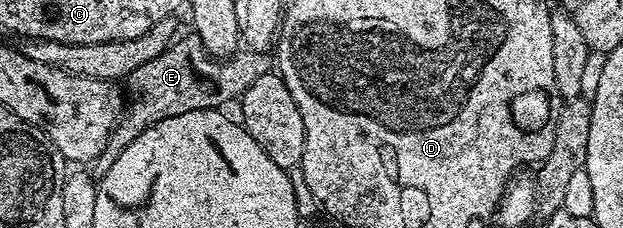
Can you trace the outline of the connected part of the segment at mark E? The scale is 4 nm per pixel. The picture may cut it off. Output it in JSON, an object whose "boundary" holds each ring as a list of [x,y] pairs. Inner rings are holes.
{"boundary":[[[195,35],[178,36],[162,53],[155,55],[151,63],[143,63],[143,67],[135,67],[131,75],[126,77],[123,85],[131,100],[126,104],[117,126],[107,139],[107,147],[103,147],[100,155],[91,163],[94,178],[101,178],[111,171],[111,163],[127,151],[127,147],[145,129],[155,123],[167,119],[171,115],[187,115],[187,111],[203,111],[204,109],[221,109],[228,101],[236,102],[259,79],[259,75],[270,72],[271,61],[261,51],[238,51],[228,59],[218,59],[209,53]]]}

